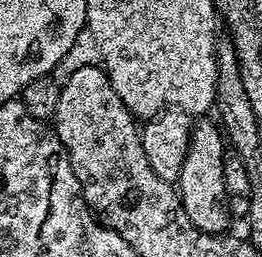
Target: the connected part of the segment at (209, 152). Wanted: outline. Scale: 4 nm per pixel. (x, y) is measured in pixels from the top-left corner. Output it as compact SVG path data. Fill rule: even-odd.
M206 120L195 121L190 132L188 156L184 156L184 168L180 168L176 189L188 220L192 220L198 230L203 230L205 234L224 234L231 229L229 226L230 222L232 223L224 188L224 164L228 157L228 143L217 121L202 121Z

